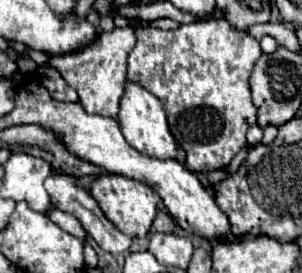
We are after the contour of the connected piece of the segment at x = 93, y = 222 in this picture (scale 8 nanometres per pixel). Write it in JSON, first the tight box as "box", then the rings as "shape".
{"box":[45,172,131,254],"shape":[[[57,172],[57,174],[53,174],[53,176],[49,176],[49,178],[45,180],[45,188],[47,188],[49,196],[51,196],[53,206],[55,206],[57,210],[75,214],[75,216],[79,218],[79,222],[83,224],[83,228],[95,238],[95,242],[97,242],[103,250],[107,250],[107,252],[111,252],[111,254],[129,250],[131,238],[129,238],[127,234],[123,234],[121,230],[117,230],[117,226],[113,226],[113,222],[109,222],[109,220],[105,218],[105,214],[101,212],[101,208],[99,208],[99,204],[95,202],[95,198],[91,198],[83,188],[79,188],[79,186],[75,184],[75,178],[73,178],[73,176],[67,176],[67,174],[63,174],[63,172]]]}

